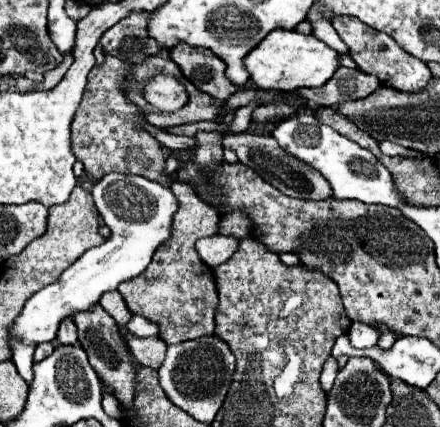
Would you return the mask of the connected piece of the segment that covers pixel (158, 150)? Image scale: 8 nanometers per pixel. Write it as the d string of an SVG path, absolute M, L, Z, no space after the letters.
M107 54L103 64L97 64L89 72L83 100L71 124L71 150L75 158L83 162L85 172L93 176L93 180L103 178L109 172L123 172L139 174L169 188L173 178L165 174L167 152L163 146L159 146L157 138L151 138L151 132L145 126L139 126L139 122L145 122L145 118L139 114L139 106L127 98L127 74L131 74L131 64Z

